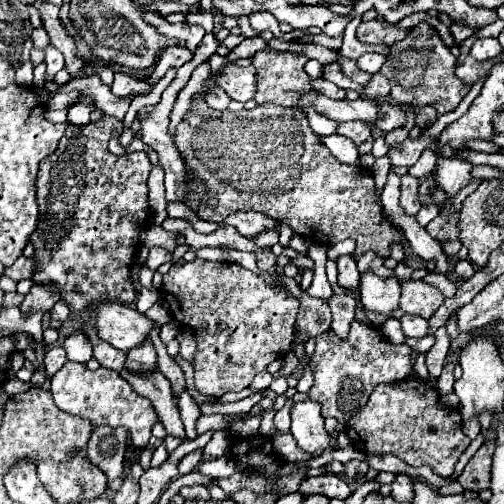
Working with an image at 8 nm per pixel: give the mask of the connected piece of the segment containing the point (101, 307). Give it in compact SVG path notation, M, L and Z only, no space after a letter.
M104 302L96 306L96 328L104 342L130 352L150 340L150 332L156 328L156 322L126 304Z

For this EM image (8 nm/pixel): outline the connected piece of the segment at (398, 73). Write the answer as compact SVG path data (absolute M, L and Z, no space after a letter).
M420 22L414 26L408 36L402 42L394 42L388 46L390 54L386 56L386 62L380 68L380 74L384 74L390 82L390 96L400 102L412 102L416 106L426 106L426 104L440 104L434 106L438 114L452 112L460 100L468 94L470 88L462 86L458 76L454 74L454 64L456 58L452 56L450 48L442 42L440 34L436 32L434 26L428 22Z

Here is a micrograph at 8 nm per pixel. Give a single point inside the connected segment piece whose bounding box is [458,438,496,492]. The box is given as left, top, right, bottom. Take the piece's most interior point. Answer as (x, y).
(476, 476)

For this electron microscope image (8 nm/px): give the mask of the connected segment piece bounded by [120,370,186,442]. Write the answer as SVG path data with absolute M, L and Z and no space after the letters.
M122 370L120 374L124 376L126 382L132 384L132 388L140 396L144 396L144 398L148 398L152 402L160 422L166 428L166 434L176 436L176 438L180 438L184 442L186 440L186 432L182 428L180 410L178 410L178 404L176 404L176 398L174 398L174 390L172 390L168 378L162 372L154 372L150 376L134 376L132 372Z

